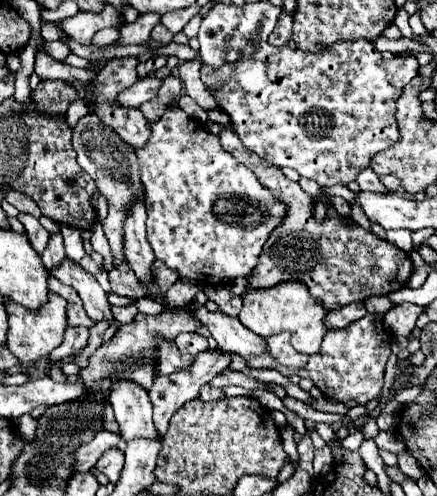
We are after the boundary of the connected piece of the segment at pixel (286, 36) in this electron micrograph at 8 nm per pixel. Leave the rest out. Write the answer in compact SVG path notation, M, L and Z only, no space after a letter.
M282 12L276 24L276 30L268 36L268 42L272 42L274 46L284 46L290 38L292 38L292 14Z

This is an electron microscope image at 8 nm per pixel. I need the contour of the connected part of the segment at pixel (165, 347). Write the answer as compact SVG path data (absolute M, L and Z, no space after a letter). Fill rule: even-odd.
M160 340L160 358L158 358L158 366L162 366L162 370L158 374L170 374L170 372L180 372L184 368L188 368L192 364L192 356L184 356L180 354L180 350L176 350L174 342L164 342Z

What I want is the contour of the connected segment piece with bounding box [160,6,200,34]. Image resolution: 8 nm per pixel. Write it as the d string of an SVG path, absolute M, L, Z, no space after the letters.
M190 6L188 10L178 10L178 12L168 12L168 14L164 14L162 16L162 26L166 26L172 34L176 34L176 32L180 32L186 24L188 24L188 20L192 18L192 16L196 16L200 12L200 8L198 6Z

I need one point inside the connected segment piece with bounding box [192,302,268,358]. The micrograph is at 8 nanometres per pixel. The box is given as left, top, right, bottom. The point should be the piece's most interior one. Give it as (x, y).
(232, 337)

